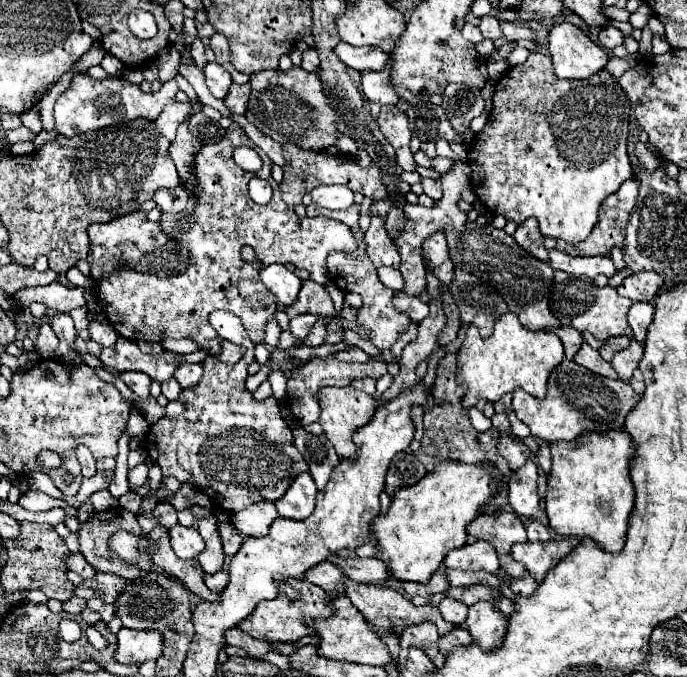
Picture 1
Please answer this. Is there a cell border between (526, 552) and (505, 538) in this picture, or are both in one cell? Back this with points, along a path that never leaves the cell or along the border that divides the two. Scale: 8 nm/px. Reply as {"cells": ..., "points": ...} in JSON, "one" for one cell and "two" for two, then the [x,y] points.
{"cells":"two","points":[[527,540],[526,542],[516,543],[511,548],[512,557],[516,561],[519,561],[520,563],[523,563],[526,566],[527,574]]}

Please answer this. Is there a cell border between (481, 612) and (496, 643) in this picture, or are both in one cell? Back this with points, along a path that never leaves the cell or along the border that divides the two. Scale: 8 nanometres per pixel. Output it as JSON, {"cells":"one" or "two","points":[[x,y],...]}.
{"cells":"one","points":[[493,636]]}

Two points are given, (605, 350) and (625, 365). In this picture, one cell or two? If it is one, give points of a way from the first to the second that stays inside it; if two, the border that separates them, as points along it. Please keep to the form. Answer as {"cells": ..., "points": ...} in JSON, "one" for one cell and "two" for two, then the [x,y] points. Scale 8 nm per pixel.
{"cells":"two","points":[[610,361],[614,358],[614,355],[618,351],[624,350],[626,349],[626,347],[628,347],[628,345],[630,344],[630,339]]}

